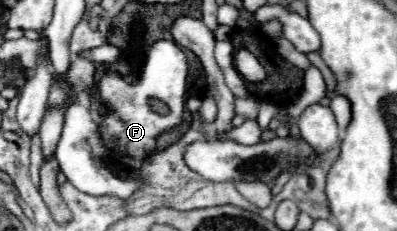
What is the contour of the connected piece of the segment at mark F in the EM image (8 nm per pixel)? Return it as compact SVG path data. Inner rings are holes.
M156 41L148 51L148 59L140 77L134 84L128 84L116 73L106 73L98 83L100 99L110 107L106 115L102 115L106 125L100 125L100 133L104 143L116 153L140 155L146 159L156 145L156 135L167 131L182 122L187 91L188 61L186 55L174 41ZM150 99L162 101L168 107L168 113L154 113Z

